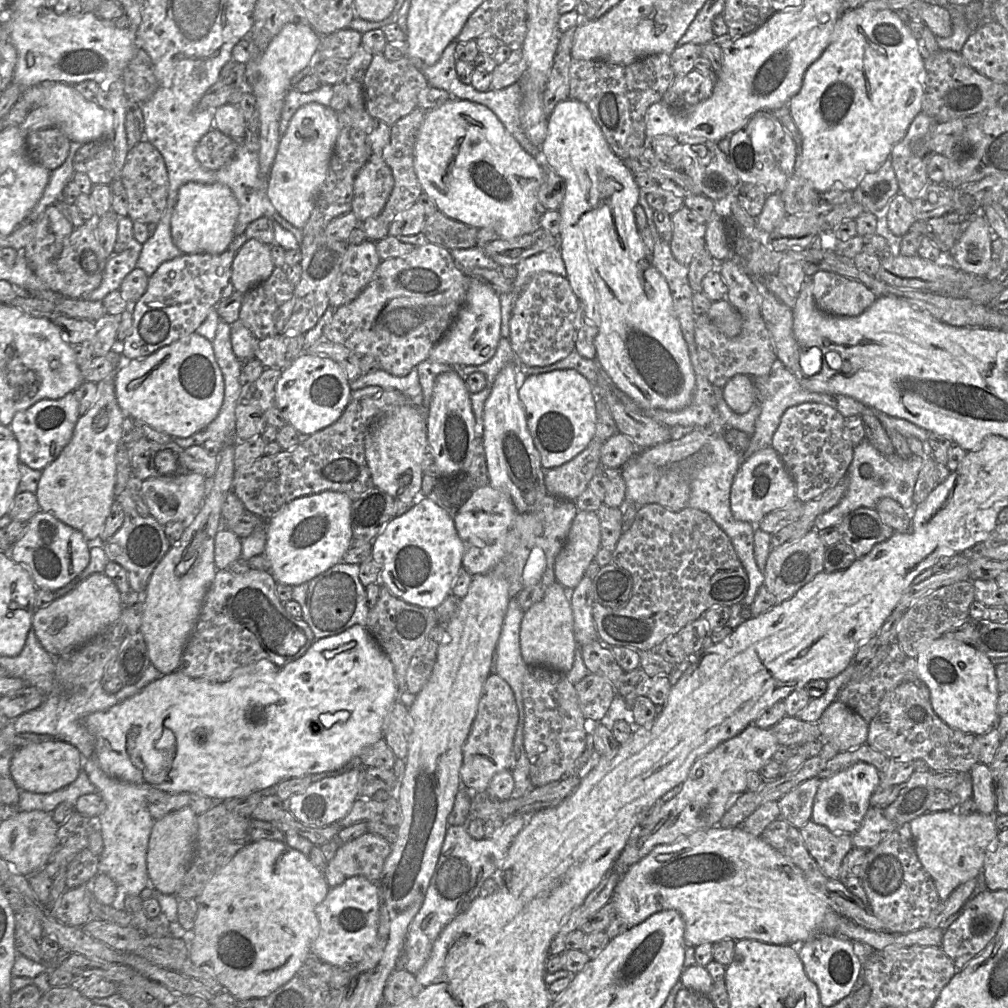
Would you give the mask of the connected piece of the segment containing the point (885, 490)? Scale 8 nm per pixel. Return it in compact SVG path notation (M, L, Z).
M865 437L858 445L854 446L853 460L847 473L847 491L844 497L836 506L815 519L813 529L824 530L828 527L838 526L849 513L861 507L875 509L878 502L885 497L894 499L905 510L909 510L912 518L916 511L913 501L915 484L920 470L932 457L930 443L924 442L922 445L924 455L913 454L904 458L897 452L891 455L882 454Z

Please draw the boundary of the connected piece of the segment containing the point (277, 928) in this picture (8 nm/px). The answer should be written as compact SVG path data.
M262 839L238 851L205 885L196 898L198 911L191 932L189 956L199 969L214 976L240 1000L263 998L292 979L304 966L320 930L316 907L331 887L308 856L286 843Z

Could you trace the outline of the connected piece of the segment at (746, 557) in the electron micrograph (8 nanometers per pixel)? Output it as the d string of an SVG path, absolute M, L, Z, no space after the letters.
M720 417L714 419L710 425L702 428L709 428L712 430L712 439L700 451L681 460L687 461L686 465L690 465L690 468L692 468L688 507L708 513L729 536L736 554L748 575L748 593L742 604L750 607L754 602L759 588L764 584L765 579L764 573L759 569L754 556L754 534L758 527L756 524L735 519L730 507L731 487L740 466L745 460L743 459L743 455L734 452L725 441L725 429L733 428L725 427Z

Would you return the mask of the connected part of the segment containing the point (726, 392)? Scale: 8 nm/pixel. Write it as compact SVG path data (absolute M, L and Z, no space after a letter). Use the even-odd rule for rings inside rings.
M738 374L732 377L723 387L723 398L737 414L747 413L754 405L755 386L752 377Z

